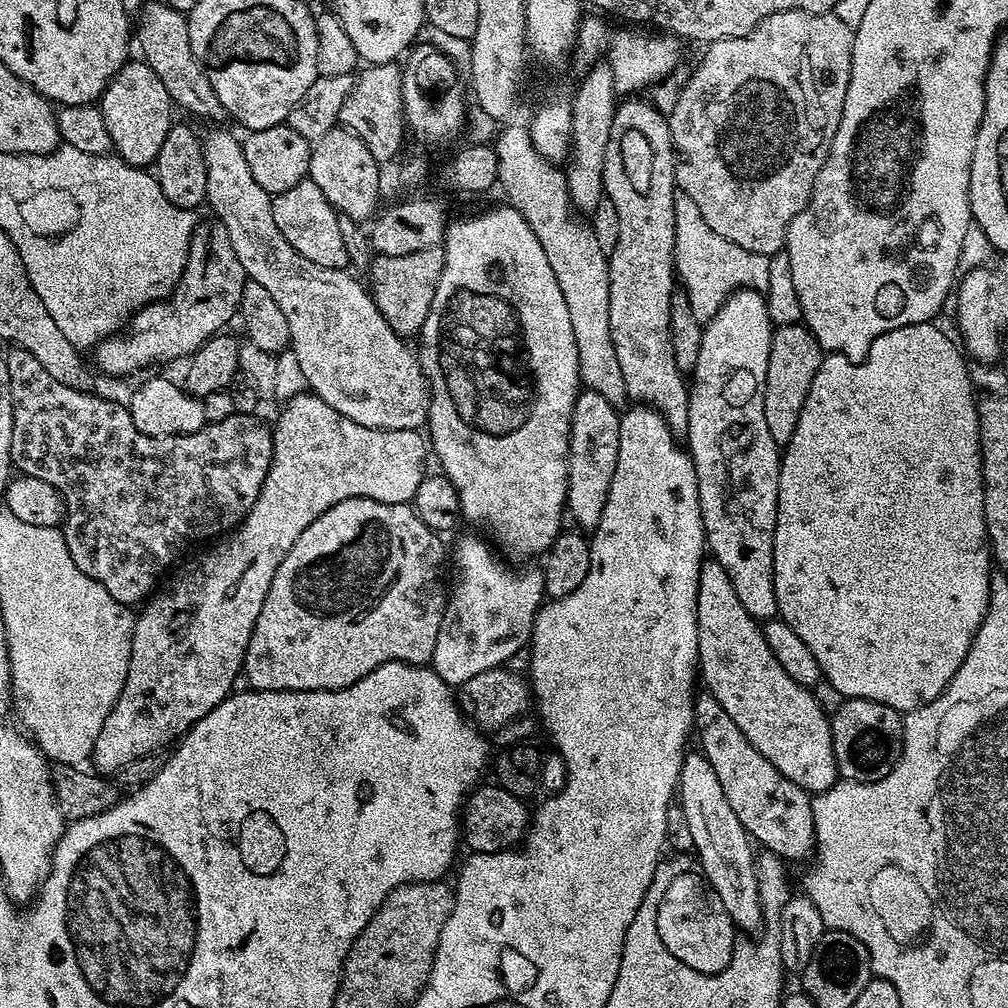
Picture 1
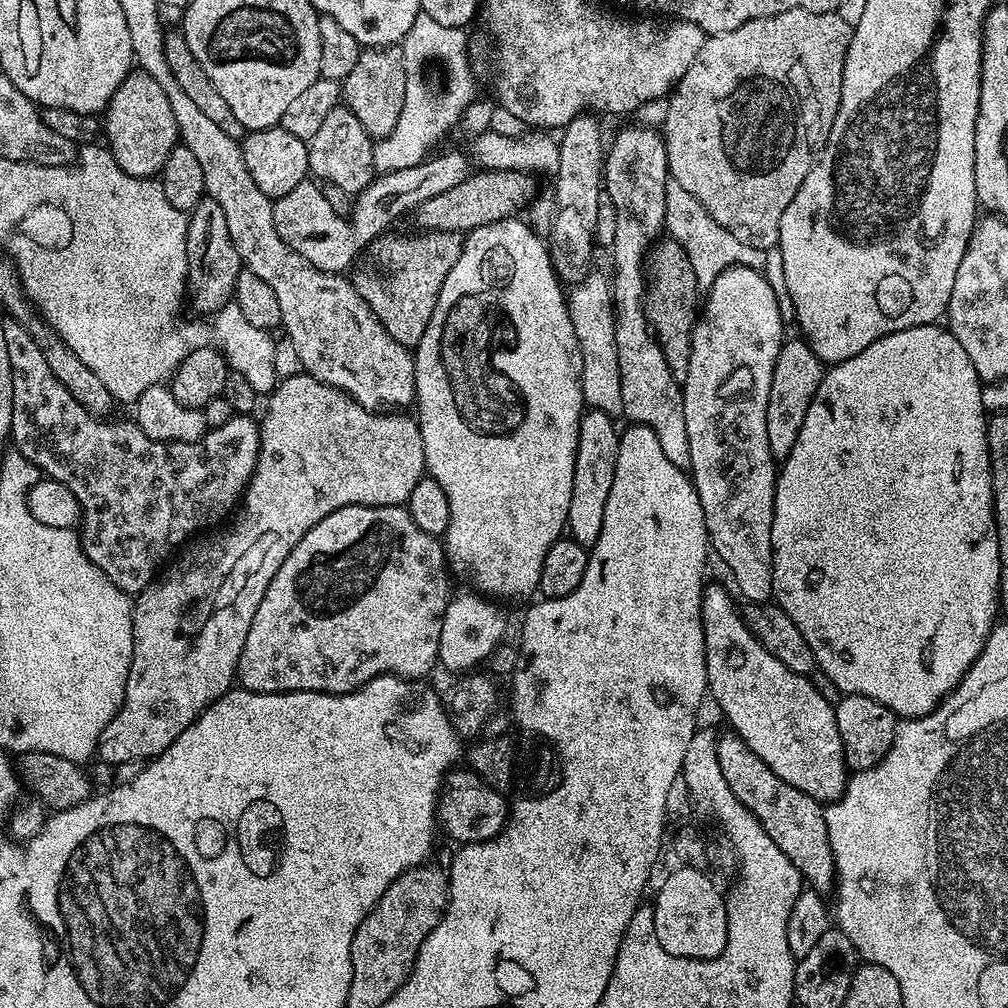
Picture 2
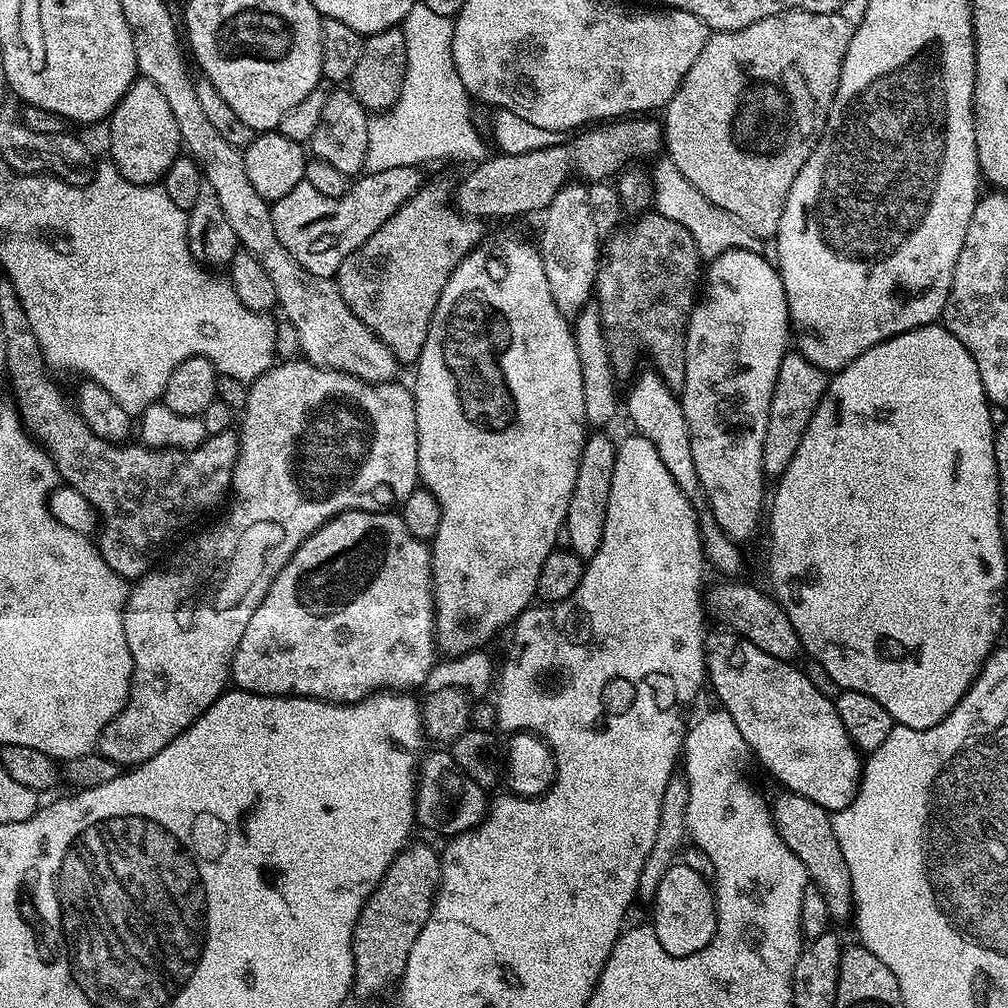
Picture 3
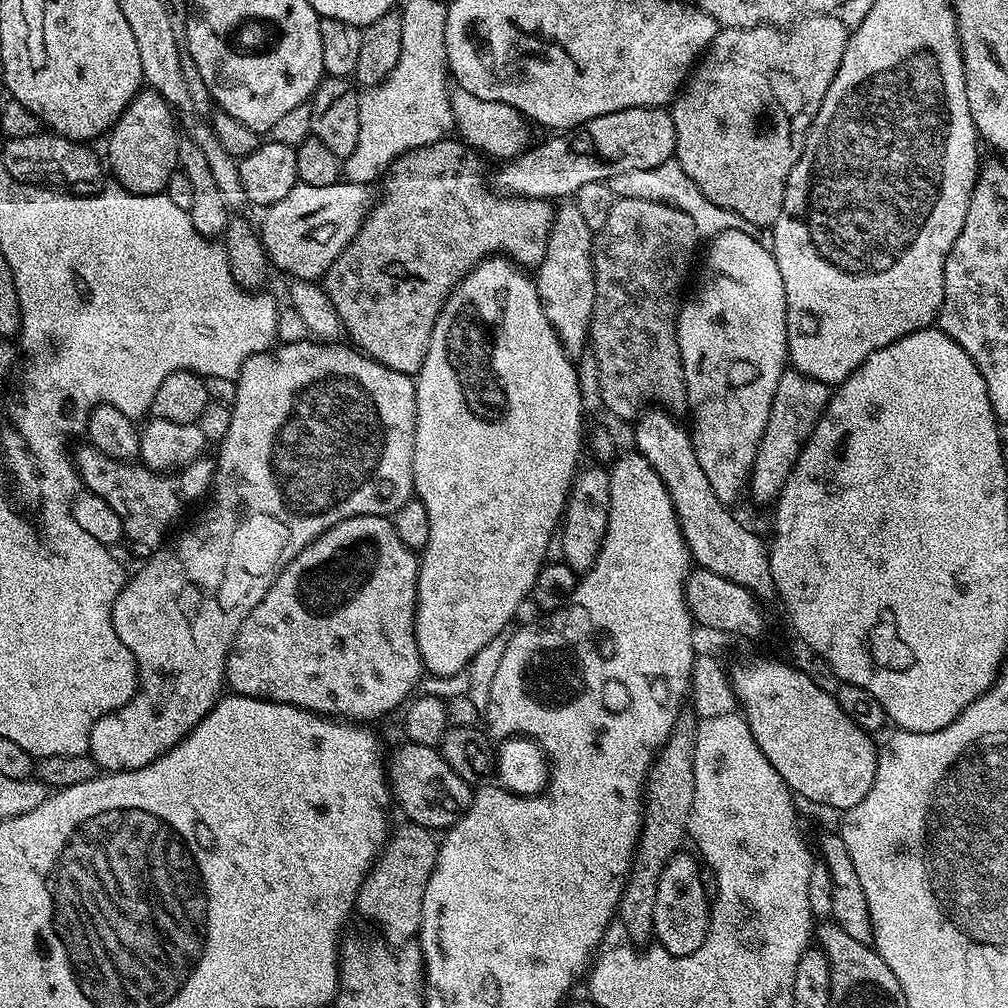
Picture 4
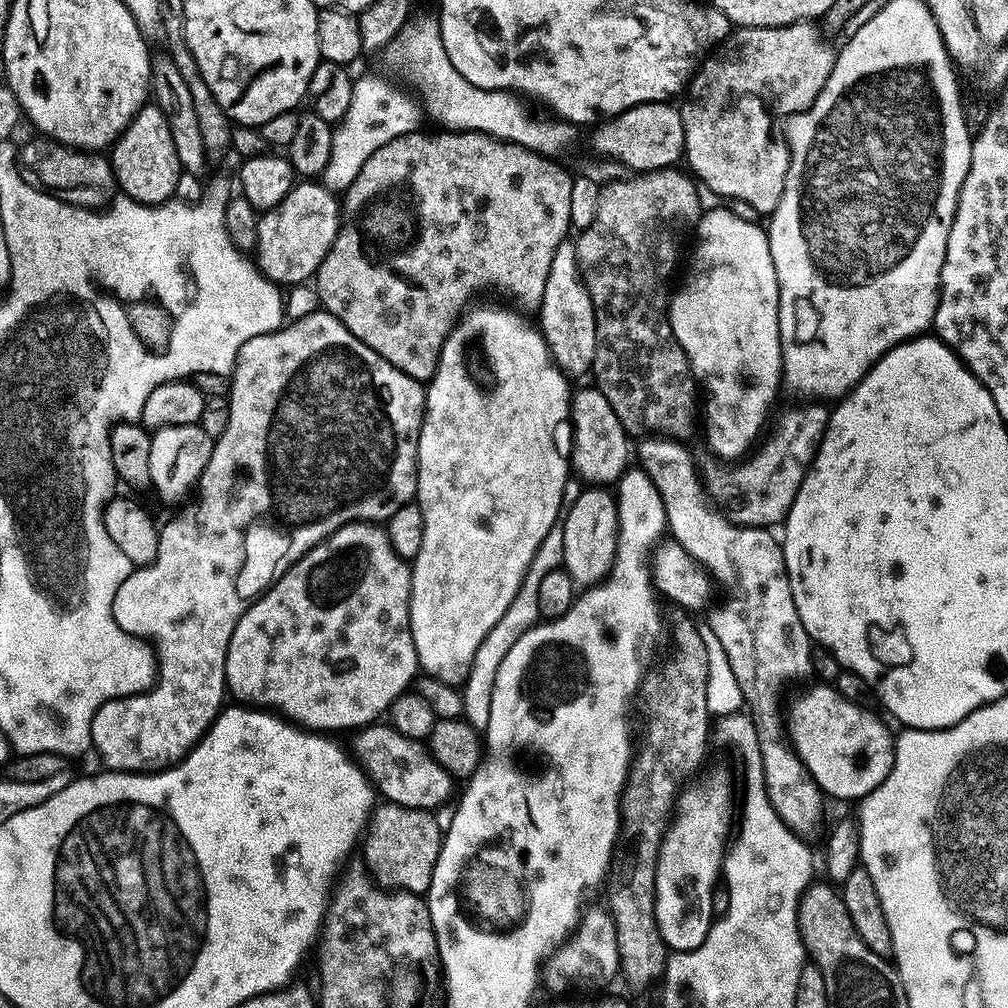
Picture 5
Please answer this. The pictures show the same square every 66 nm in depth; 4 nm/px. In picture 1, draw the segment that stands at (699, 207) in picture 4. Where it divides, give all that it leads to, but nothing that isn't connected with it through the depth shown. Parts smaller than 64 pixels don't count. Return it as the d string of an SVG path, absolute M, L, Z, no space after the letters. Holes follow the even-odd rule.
M679 193L675 200L675 254L676 267L684 295L690 302L694 318L701 324L711 320L718 309L735 292L750 288L764 292L768 286L770 257L742 249L737 243L722 238L706 223L694 200Z

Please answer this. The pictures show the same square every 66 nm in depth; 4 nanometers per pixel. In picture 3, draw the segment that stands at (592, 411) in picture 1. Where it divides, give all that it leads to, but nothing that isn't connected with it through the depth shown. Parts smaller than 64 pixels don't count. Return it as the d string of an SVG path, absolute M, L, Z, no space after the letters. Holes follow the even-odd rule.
M596 430L584 441L584 449L578 462L578 474L571 477L570 506L564 519L564 528L568 531L567 547L582 558L593 556L602 542L602 534L606 526L606 510L610 502L610 486L614 474L617 441L607 436L607 431Z

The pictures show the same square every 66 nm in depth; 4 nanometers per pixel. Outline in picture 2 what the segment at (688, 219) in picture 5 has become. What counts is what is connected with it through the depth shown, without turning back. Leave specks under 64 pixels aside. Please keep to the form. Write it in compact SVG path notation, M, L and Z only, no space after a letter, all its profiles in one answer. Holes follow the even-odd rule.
M674 239L657 240L646 257L646 315L656 339L664 348L674 378L681 382L686 378L686 370L690 370L692 331L701 300L702 289L695 280L686 250Z

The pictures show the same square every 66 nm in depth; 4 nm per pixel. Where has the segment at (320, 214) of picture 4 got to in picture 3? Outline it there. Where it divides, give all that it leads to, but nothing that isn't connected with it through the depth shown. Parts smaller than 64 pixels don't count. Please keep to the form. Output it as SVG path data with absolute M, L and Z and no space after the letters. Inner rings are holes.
M410 166L368 172L361 175L344 196L338 198L327 197L308 183L294 186L286 198L271 205L278 242L282 242L301 268L310 270L310 274L335 277L338 266L346 262L349 254L362 247L366 238L370 238L370 234L374 234L386 218L390 218L415 192L420 191L420 172L419 167Z

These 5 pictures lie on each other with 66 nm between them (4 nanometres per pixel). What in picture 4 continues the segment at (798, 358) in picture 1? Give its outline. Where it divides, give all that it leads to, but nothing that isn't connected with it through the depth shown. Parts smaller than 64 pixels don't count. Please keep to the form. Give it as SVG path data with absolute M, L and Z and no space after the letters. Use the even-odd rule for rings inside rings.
M785 370L782 378L778 378L778 390L774 390L774 414L766 422L756 460L752 463L750 493L758 503L771 505L780 495L798 462L800 449L807 442L808 435L814 430L828 403L829 385L795 370Z

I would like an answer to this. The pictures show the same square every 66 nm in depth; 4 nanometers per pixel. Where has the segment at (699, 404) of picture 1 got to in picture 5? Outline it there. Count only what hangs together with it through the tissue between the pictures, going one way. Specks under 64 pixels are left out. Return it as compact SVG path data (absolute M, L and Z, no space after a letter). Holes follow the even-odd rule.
M717 206L701 215L696 223L694 236L700 241L697 242L696 253L688 264L684 285L677 292L675 289L671 293L668 321L674 338L678 338L678 346L682 346L686 354L692 379L703 392L702 432L704 428L708 448L714 455L732 460L728 462L736 462L757 443L756 435L776 400L780 384L782 388L784 363L780 345L778 278L774 270L774 258L770 258L767 231L761 225L759 228L754 221L747 220L728 208Z

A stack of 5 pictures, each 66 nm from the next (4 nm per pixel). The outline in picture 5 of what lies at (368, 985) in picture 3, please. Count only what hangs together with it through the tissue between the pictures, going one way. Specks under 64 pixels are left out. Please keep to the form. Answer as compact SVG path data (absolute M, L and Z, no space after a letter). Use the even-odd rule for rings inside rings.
M387 802L381 803L373 811L362 840L362 852L364 848L364 864L373 876L371 879L381 889L427 893L430 878L434 874L434 862L438 862L442 839L442 824L432 816L435 815L428 810Z

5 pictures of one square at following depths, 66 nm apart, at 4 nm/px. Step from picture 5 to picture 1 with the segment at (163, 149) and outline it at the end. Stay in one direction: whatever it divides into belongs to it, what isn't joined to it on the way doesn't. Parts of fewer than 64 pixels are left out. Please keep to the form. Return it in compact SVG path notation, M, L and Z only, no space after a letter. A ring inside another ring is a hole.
M140 58L129 59L106 86L98 107L102 118L106 118L115 155L127 164L155 165L162 142L166 142L166 134L170 134L174 123L174 105L170 94L166 94L166 86L162 86L162 78L154 74L151 66Z

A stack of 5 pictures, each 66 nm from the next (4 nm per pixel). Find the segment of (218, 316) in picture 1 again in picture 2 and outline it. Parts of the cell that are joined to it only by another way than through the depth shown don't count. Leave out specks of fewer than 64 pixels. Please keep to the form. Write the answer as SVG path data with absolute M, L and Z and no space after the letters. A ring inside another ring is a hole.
M207 195L188 216L186 254L188 255L186 288L190 293L190 308L192 304L196 312L208 312L207 314L219 312L236 295L236 283L242 265L238 250L230 238L230 229L226 227L222 206L218 206L218 202L214 202L214 198Z

